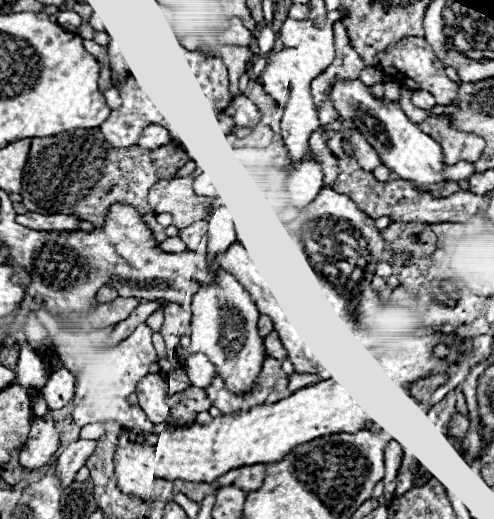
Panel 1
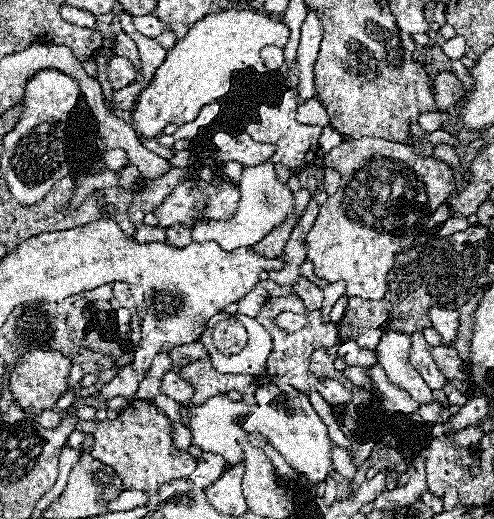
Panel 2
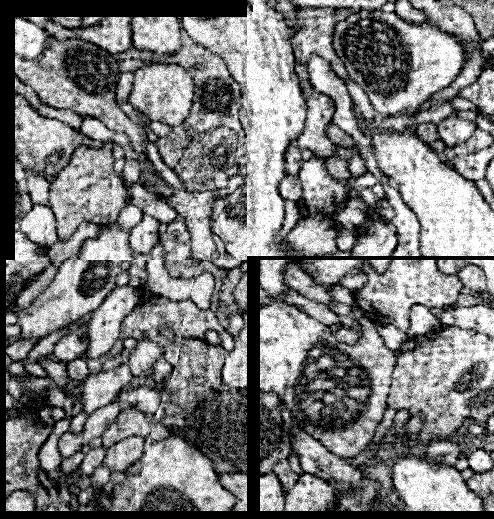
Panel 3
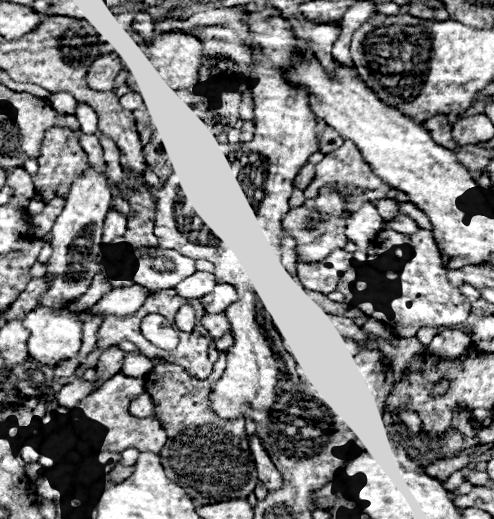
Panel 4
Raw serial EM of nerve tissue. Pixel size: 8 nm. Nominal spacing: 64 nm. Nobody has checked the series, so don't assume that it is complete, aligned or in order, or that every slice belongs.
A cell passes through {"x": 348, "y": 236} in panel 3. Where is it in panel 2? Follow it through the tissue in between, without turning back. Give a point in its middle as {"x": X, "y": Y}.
{"x": 230, "y": 170}

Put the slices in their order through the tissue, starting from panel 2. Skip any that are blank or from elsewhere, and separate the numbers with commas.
2, 3, 4, 1

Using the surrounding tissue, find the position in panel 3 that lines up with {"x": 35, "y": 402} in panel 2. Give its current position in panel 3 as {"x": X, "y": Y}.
{"x": 136, "y": 89}

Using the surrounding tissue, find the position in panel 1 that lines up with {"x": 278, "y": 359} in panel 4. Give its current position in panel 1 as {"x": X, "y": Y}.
{"x": 128, "y": 281}

